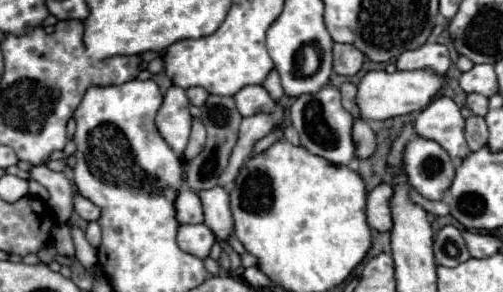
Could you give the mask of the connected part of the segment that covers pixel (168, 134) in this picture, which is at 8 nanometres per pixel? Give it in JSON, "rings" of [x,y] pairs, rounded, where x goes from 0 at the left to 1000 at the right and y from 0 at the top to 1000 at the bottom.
{"rings":[[[338,298],[326,325],[326,353],[310,394],[310,435],[326,483],[358,531],[374,490],[382,394],[370,312],[358,298]]]}

